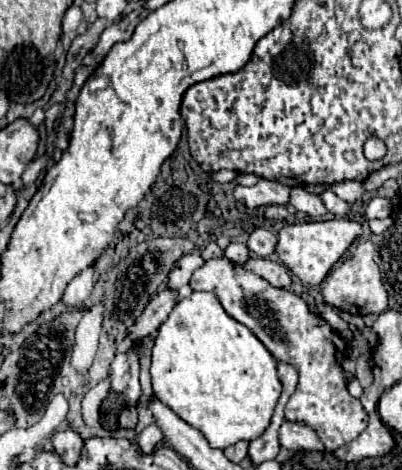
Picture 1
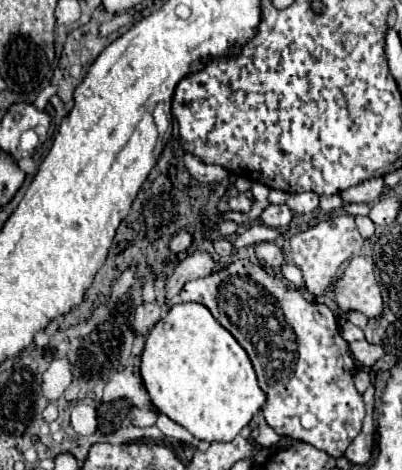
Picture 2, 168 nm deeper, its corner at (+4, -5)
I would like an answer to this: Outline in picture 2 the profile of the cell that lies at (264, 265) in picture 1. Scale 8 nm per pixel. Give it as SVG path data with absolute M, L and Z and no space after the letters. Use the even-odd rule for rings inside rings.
M285 263L285 265L283 265L283 277L285 277L289 283L297 285L297 287L305 287L303 273L301 273L301 269L299 269L297 265L293 265L293 263Z

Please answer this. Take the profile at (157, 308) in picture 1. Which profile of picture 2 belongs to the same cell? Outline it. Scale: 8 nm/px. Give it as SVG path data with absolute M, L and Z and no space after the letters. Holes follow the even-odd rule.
M193 251L183 261L179 261L173 269L173 275L167 279L167 303L179 295L187 281L207 277L217 269L217 261L207 251Z

